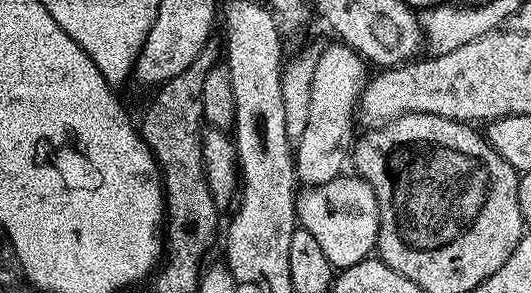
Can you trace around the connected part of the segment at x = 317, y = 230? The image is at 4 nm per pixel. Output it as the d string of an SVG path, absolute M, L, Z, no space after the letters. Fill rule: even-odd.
M347 173L316 187L303 187L295 196L298 226L308 230L332 268L357 265L376 250L379 242L379 206L366 181Z

